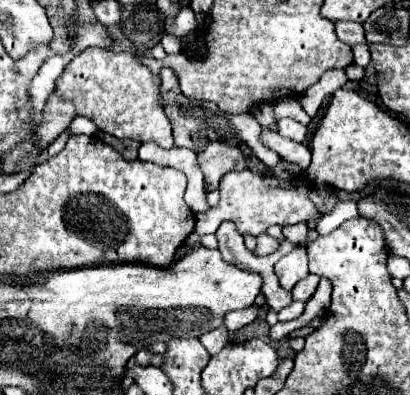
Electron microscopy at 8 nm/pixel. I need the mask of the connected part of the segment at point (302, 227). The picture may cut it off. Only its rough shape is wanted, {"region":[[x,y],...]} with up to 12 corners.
{"region":[[305,222],[283,228],[285,238],[303,242],[309,228]]}

